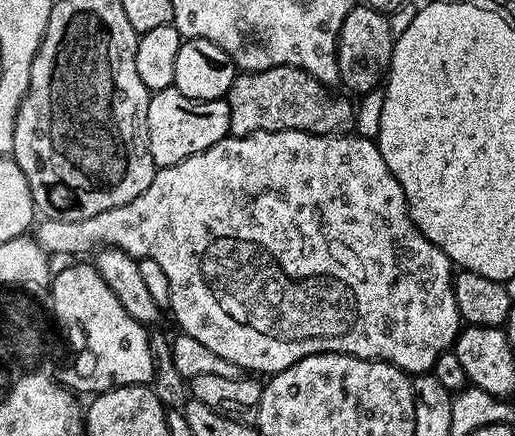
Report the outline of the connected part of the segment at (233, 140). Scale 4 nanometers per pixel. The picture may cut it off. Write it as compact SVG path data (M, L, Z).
M255 132L251 136L228 135L227 139L217 142L213 146L209 146L209 150L205 150L201 154L193 154L173 166L158 169L153 178L153 182L149 182L149 186L145 190L141 190L141 194L137 194L137 198L133 198L133 202L125 202L125 206L117 206L113 210L104 210L101 214L93 214L93 218L74 220L73 222L43 218L40 219L34 227L35 226L36 228L33 229L34 238L48 254L55 255L56 252L59 256L71 256L67 258L75 258L78 257L75 256L78 252L89 251L88 253L90 253L92 251L91 244L95 244L94 247L96 249L120 248L122 252L134 256L138 261L152 260L153 262L157 262L157 266L161 266L161 271L165 273L165 277L168 278L169 298L171 299L169 312L170 315L171 312L175 315L176 322L183 327L180 328L182 335L197 338L197 342L201 342L201 346L209 346L209 350L213 350L213 354L221 354L221 358L225 358L225 362L233 362L237 366L241 366L244 373L247 374L259 374L255 372L274 374L285 370L289 366L293 366L301 358L305 358L306 356L322 356L324 352L342 352L345 356L356 356L362 360L383 360L386 364L392 364L394 368L399 368L402 372L408 374L427 374L434 369L440 354L448 351L448 349L454 345L455 339L459 336L461 331L461 321L459 311L457 310L457 298L453 298L453 265L451 259L449 259L436 244L429 242L429 238L425 238L421 234L419 227L411 221L405 194L401 190L397 178L389 170L389 166L385 166L385 158L381 154L378 143L376 143L375 140L367 140L358 134L318 136L317 134L309 134L308 132Z

